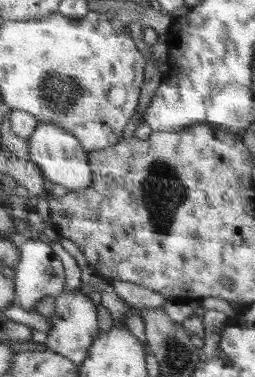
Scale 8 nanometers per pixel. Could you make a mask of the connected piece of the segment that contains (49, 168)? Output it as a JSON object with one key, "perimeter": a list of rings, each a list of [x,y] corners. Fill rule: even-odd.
{"perimeter":[[[41,121],[38,132],[29,140],[30,158],[41,168],[46,182],[60,184],[70,193],[74,191],[86,191],[94,182],[94,171],[90,167],[87,151],[83,149],[79,138],[56,126],[54,123]]]}

